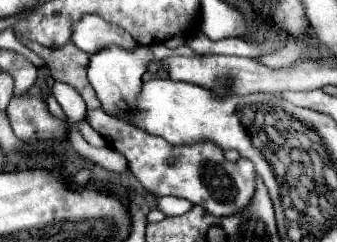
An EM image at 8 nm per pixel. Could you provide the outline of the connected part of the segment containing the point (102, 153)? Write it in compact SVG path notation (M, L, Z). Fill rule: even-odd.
M75 127L69 129L69 141L80 155L96 165L116 173L127 169L127 161L118 151L110 146L95 148L89 145Z

